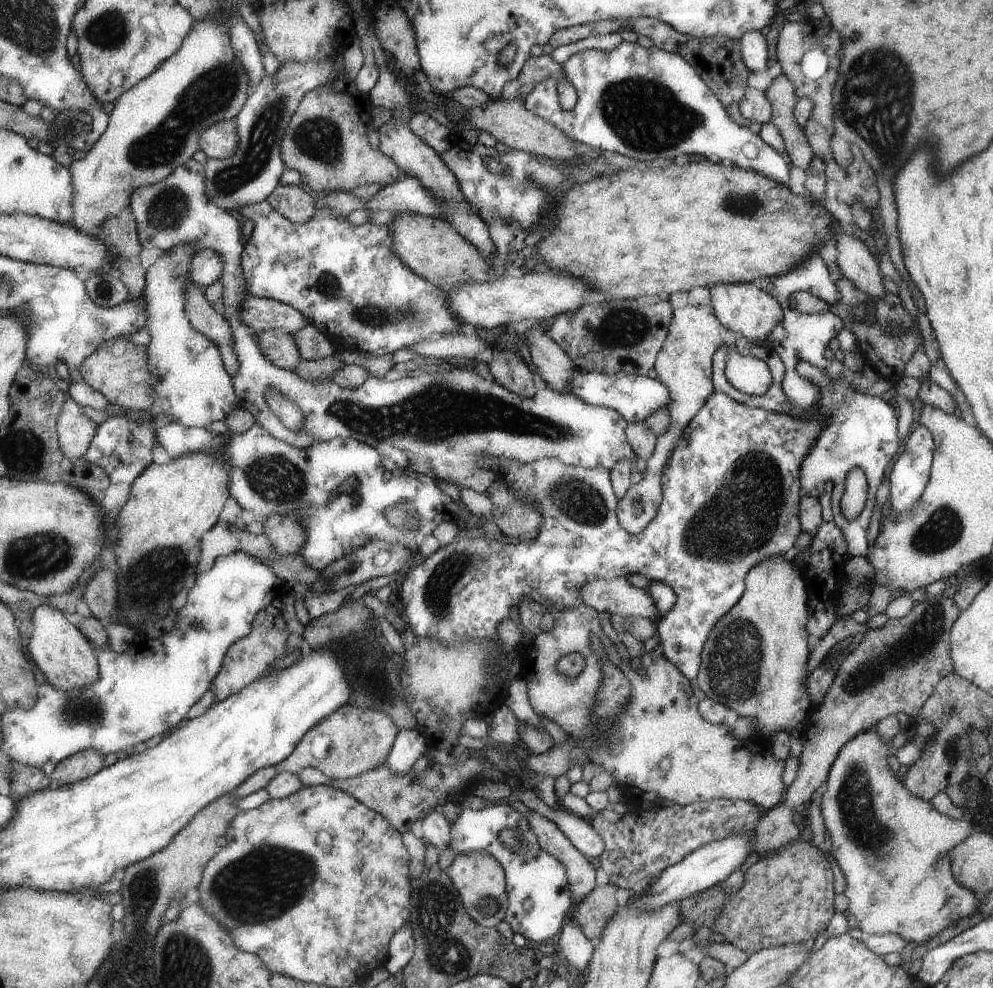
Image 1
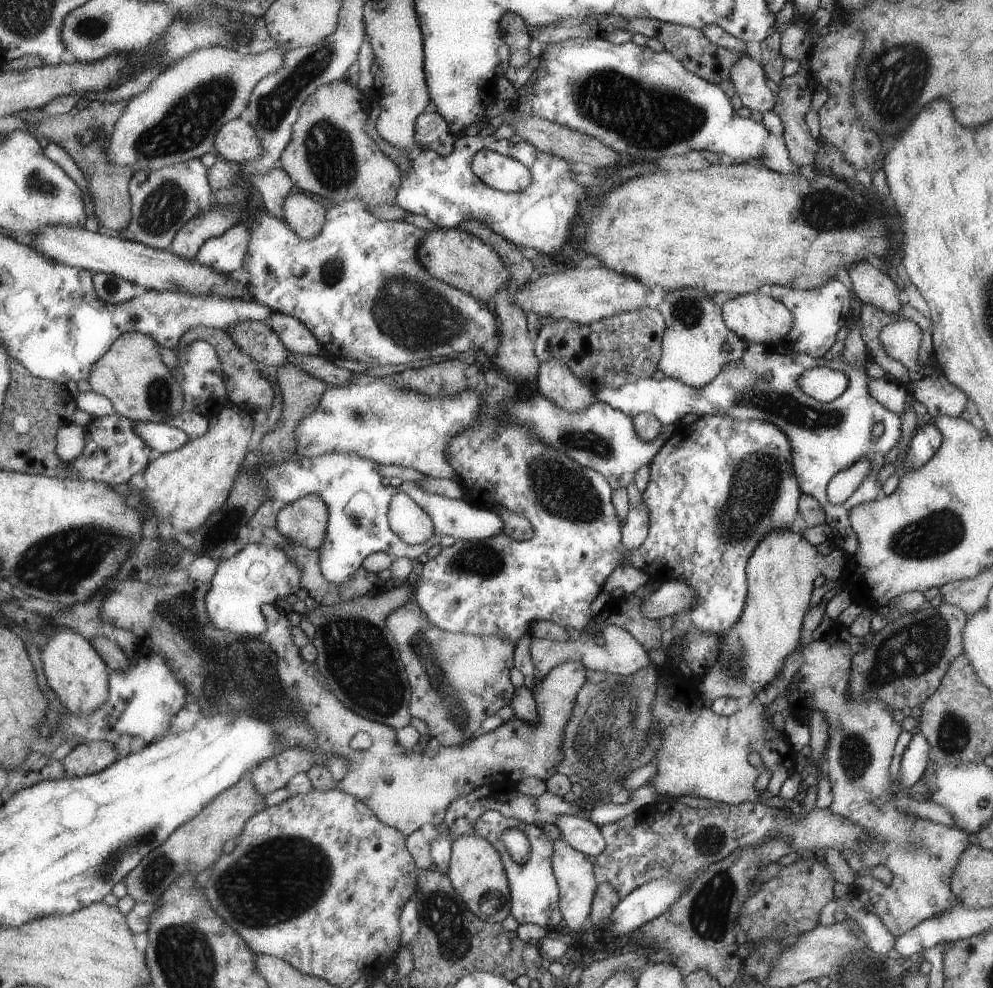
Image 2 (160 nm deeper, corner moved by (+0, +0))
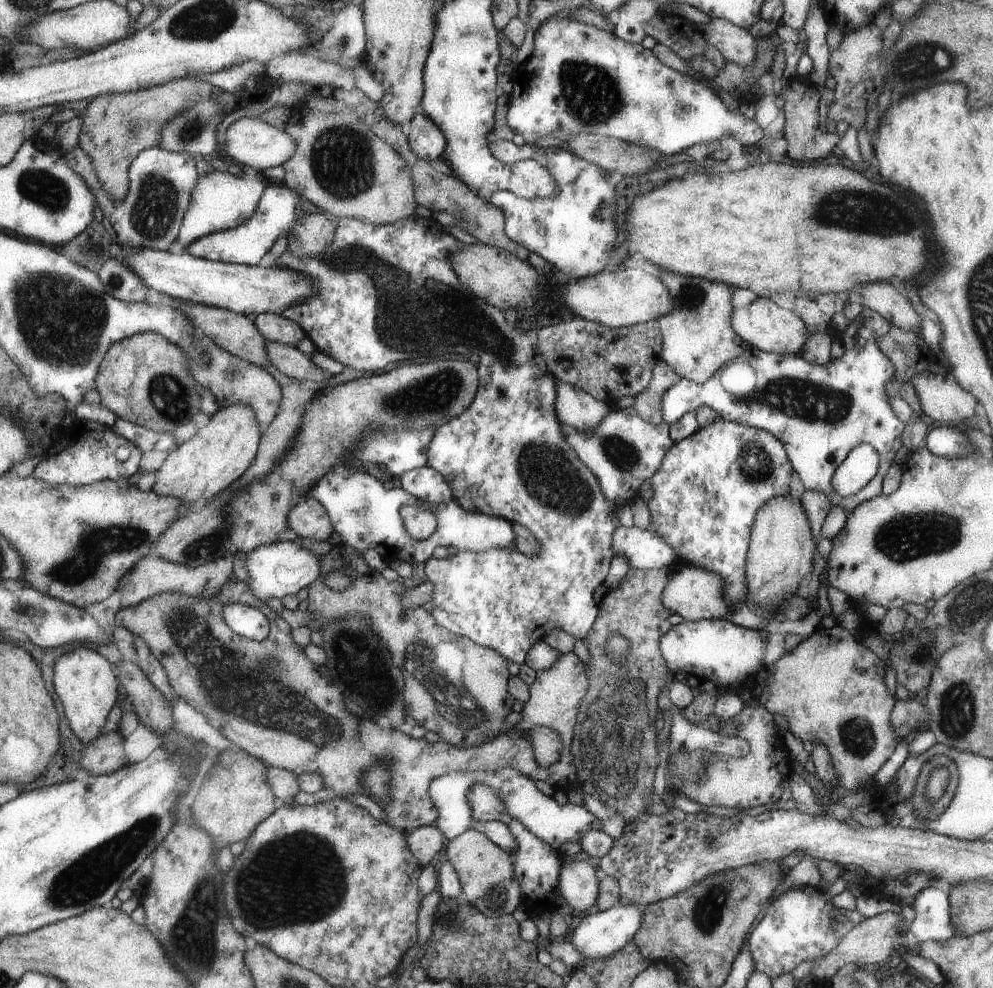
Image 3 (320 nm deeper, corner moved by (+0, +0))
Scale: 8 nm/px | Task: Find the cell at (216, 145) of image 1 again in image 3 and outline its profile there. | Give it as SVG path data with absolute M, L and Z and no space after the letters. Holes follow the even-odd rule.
M259 117L240 118L228 127L225 136L223 154L240 166L249 165L261 172L271 167L284 166L293 156L296 147L293 137L287 131L282 131Z

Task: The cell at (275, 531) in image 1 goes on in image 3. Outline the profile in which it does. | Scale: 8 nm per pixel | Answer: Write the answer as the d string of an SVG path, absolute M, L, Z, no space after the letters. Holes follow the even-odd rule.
M301 497L290 513L289 526L296 536L313 538L316 541L327 540L334 532L333 522L325 507L311 497Z

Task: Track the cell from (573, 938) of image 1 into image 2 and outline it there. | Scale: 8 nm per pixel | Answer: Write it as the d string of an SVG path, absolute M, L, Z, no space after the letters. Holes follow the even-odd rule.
M552 842L552 871L559 889L558 907L565 926L571 932L579 932L581 924L588 918L596 889L593 866L584 854L571 848L565 842Z

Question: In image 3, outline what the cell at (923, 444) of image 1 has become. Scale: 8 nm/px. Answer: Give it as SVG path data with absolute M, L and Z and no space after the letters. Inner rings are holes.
M947 426L929 428L923 445L933 454L954 459L965 457L974 450L965 433Z

